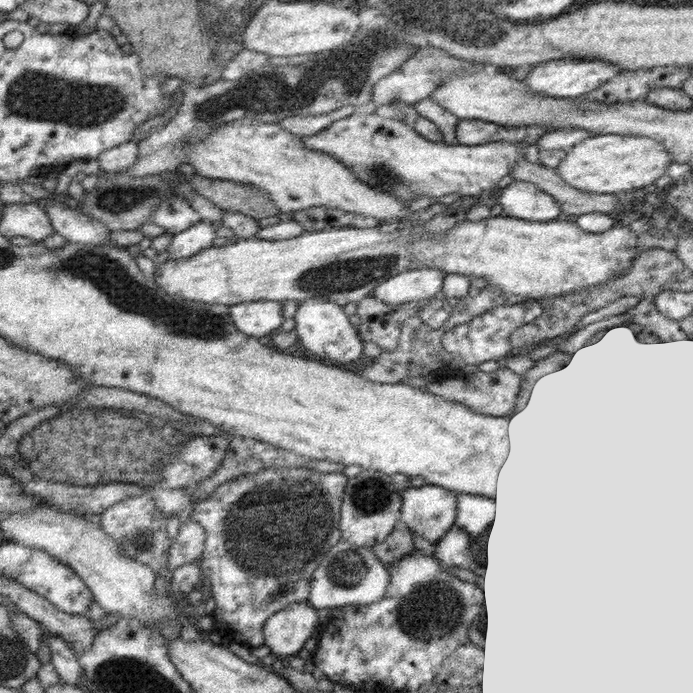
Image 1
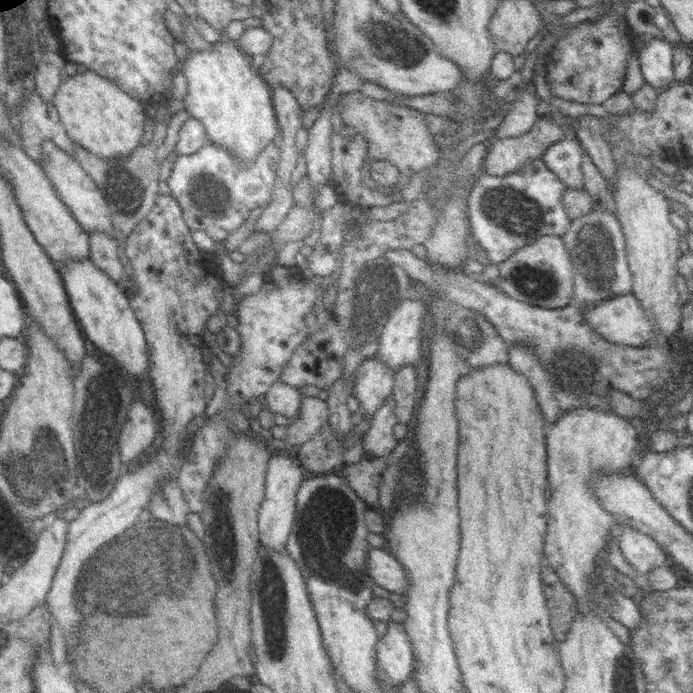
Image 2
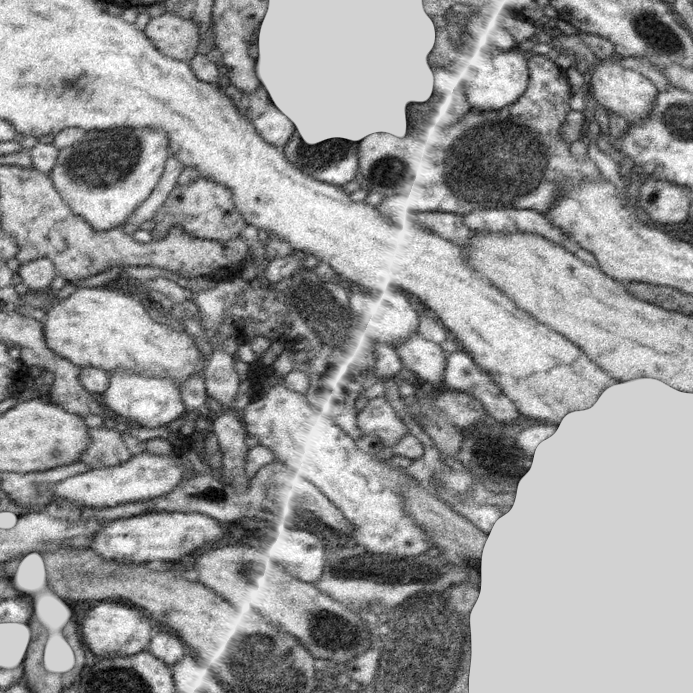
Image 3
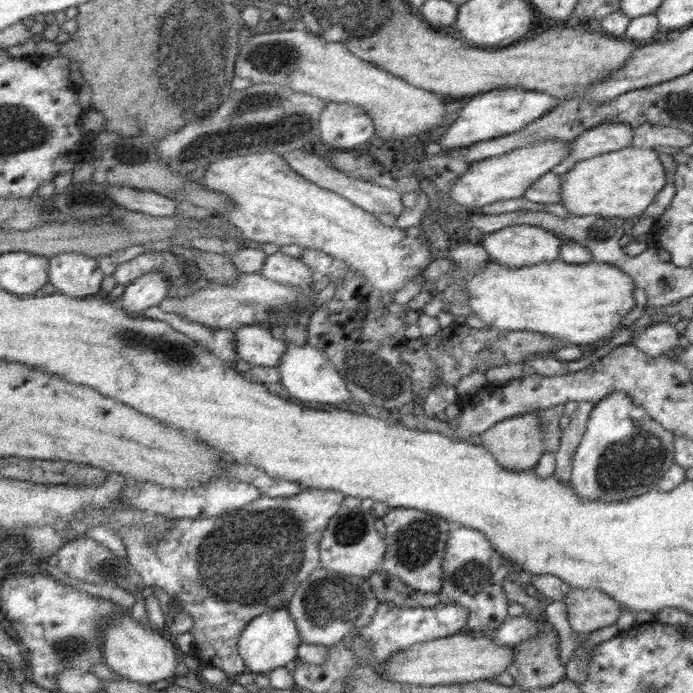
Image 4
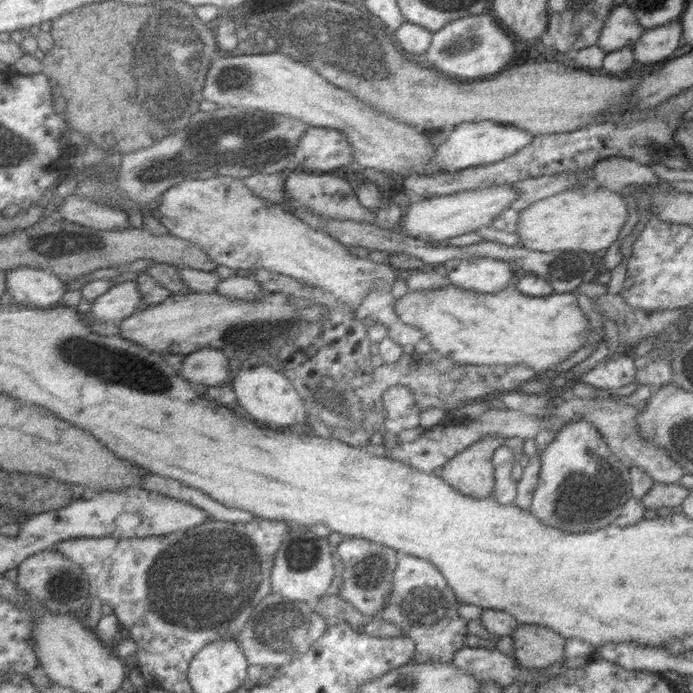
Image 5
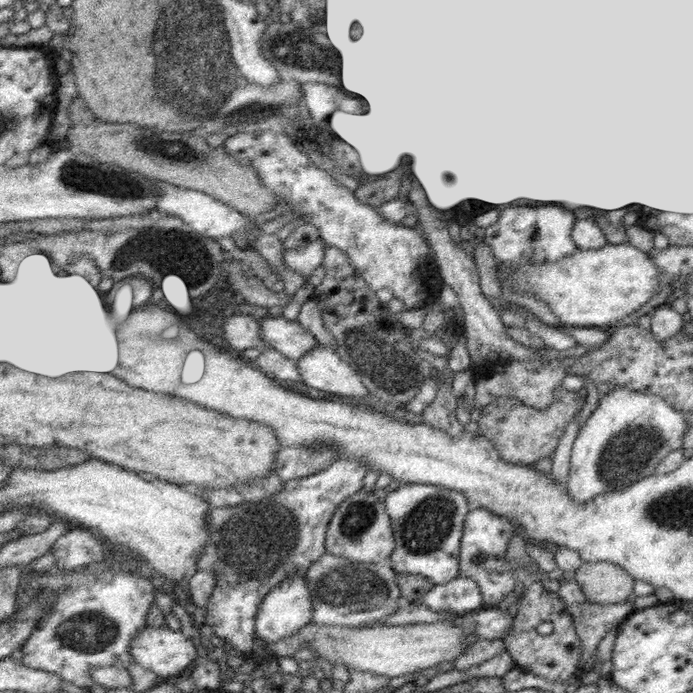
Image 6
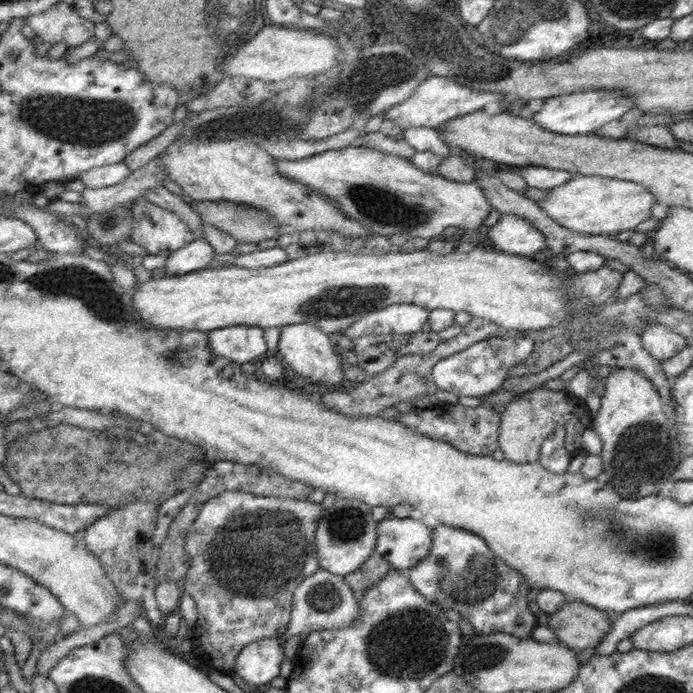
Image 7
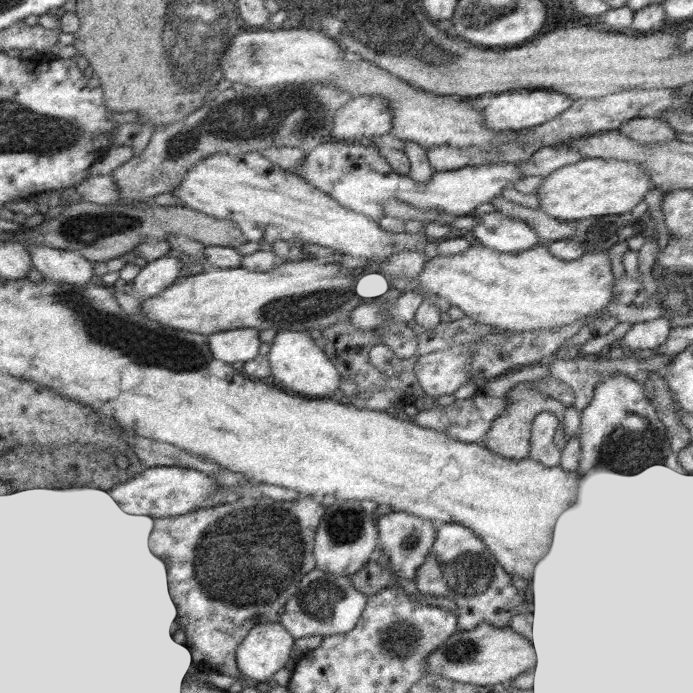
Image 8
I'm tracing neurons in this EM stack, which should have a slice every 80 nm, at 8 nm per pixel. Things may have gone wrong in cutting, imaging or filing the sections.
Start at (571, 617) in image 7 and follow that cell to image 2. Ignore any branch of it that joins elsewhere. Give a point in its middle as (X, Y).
(516, 23)

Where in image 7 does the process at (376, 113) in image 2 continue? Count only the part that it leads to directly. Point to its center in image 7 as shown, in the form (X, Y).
(530, 418)

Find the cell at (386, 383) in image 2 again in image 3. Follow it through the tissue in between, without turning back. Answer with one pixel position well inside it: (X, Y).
(429, 360)

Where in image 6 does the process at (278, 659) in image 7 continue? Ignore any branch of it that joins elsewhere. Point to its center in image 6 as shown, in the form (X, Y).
(285, 608)

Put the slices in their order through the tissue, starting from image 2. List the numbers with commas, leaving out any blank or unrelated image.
2, 6, 3, 4, 5, 8, 1, 7

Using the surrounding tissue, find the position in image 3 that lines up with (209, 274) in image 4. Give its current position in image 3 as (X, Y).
(463, 447)

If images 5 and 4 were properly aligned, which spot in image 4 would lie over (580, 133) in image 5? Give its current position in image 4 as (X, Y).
(609, 97)

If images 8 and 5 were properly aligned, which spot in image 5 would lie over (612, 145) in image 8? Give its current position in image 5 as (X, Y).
(581, 182)

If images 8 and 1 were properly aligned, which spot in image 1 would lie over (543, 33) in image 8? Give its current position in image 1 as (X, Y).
(575, 6)

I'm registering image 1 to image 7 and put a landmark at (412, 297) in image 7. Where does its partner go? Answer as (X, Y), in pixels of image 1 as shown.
(421, 264)

